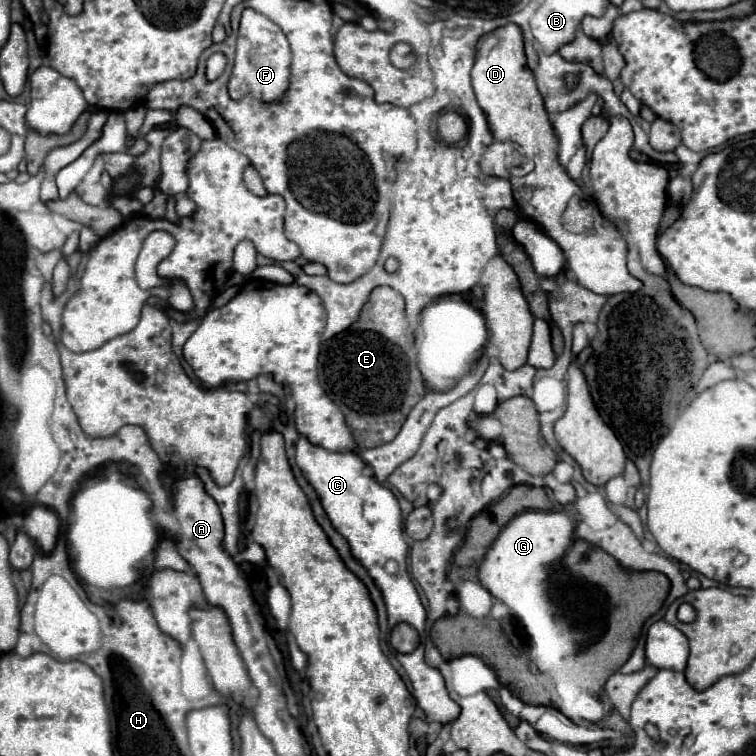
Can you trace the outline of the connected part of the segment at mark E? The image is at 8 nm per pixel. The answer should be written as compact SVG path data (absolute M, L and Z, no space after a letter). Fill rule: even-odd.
M377 287L363 311L353 327L335 339L325 341L319 355L319 381L327 395L343 411L357 447L371 449L389 443L399 433L399 427L405 423L411 407L415 407L419 397L425 393L425 385L421 375L415 375L415 365L405 355L405 349L383 339L383 335L397 333L399 323L405 333L405 315L397 315L405 313L403 297L391 287ZM371 331L379 335L371 335Z

